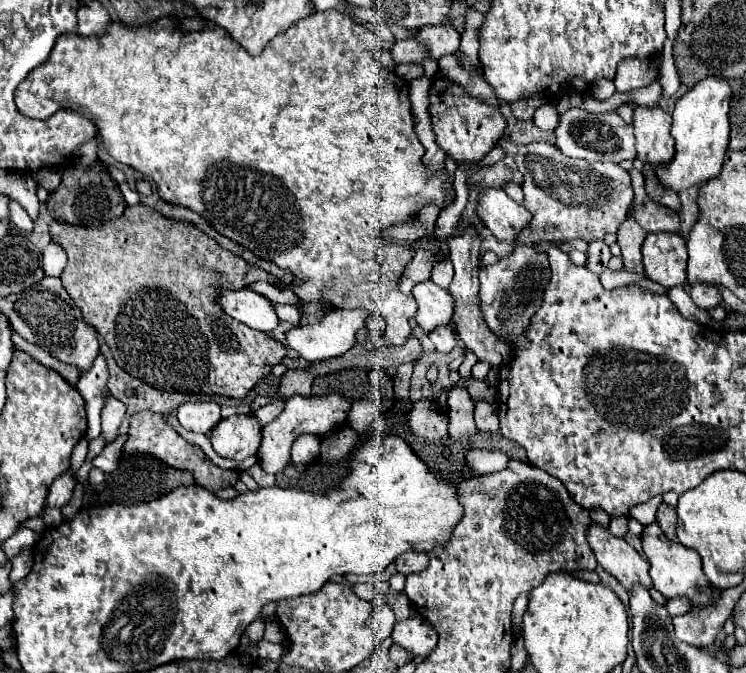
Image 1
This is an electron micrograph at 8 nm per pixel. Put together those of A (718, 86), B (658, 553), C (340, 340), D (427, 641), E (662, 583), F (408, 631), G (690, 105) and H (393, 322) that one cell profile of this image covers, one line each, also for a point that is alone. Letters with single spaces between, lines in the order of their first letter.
A G
B E
C
D F
H

